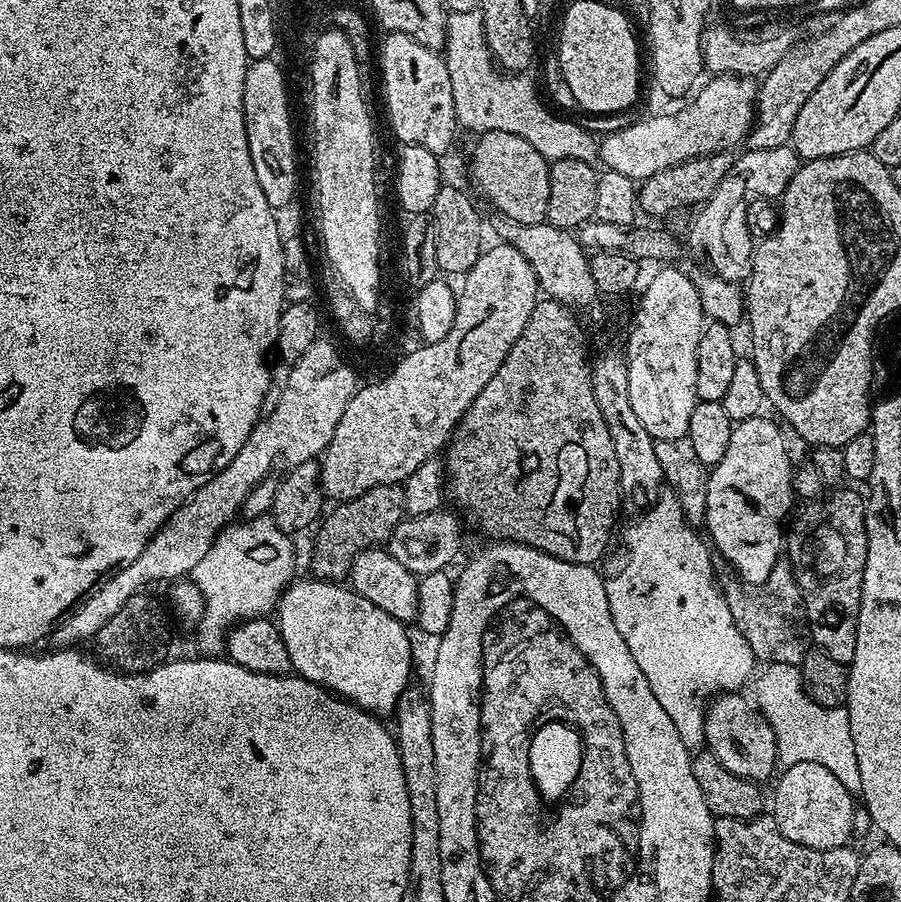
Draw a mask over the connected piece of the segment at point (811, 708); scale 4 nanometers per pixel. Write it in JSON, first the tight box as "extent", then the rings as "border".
{"extent":[754,664,862,794],"border":[[[764,664],[755,677],[755,684],[754,704],[773,728],[777,740],[777,761],[784,768],[798,762],[818,762],[818,766],[826,766],[826,770],[830,770],[830,774],[834,774],[834,778],[838,778],[848,792],[859,794],[862,790],[862,774],[858,774],[858,754],[854,754],[847,707],[818,706],[818,702],[806,694],[800,669],[795,664]]]}

